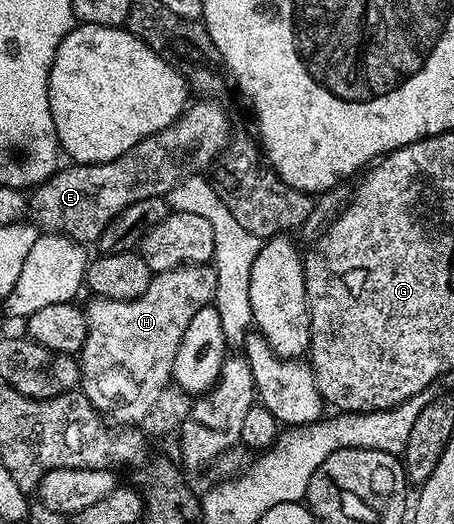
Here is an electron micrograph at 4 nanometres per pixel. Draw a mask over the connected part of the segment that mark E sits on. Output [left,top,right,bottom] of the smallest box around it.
[30,100,232,244]

